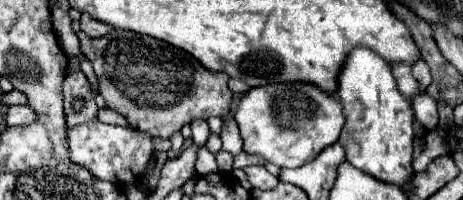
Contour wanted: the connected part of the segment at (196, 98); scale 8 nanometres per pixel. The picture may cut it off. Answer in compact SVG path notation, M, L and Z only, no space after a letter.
M112 30L104 38L90 38L78 32L78 38L82 52L94 66L100 94L108 108L150 136L170 138L194 118L220 118L230 110L232 92L228 88L228 76L224 72L208 72L194 56L180 48L130 30Z

